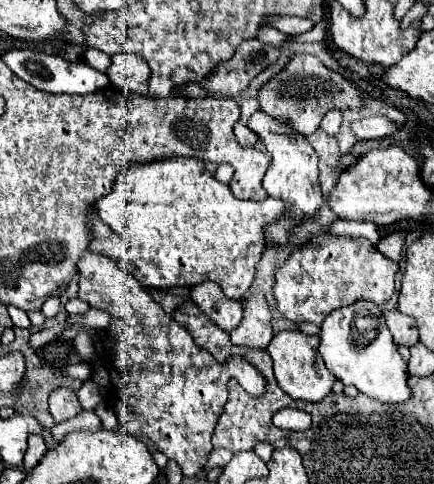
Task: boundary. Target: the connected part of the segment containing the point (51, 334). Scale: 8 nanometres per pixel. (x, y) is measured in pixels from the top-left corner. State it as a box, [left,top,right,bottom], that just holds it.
[29,323,68,349]

